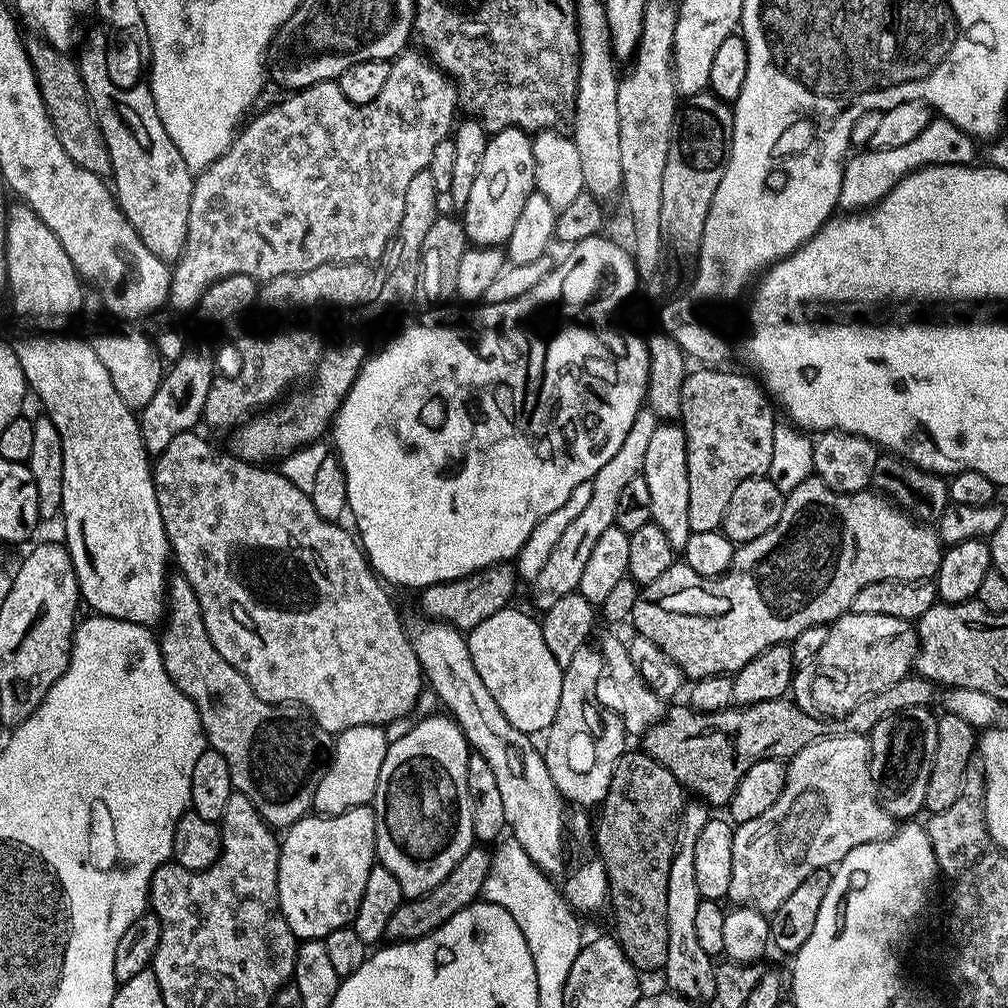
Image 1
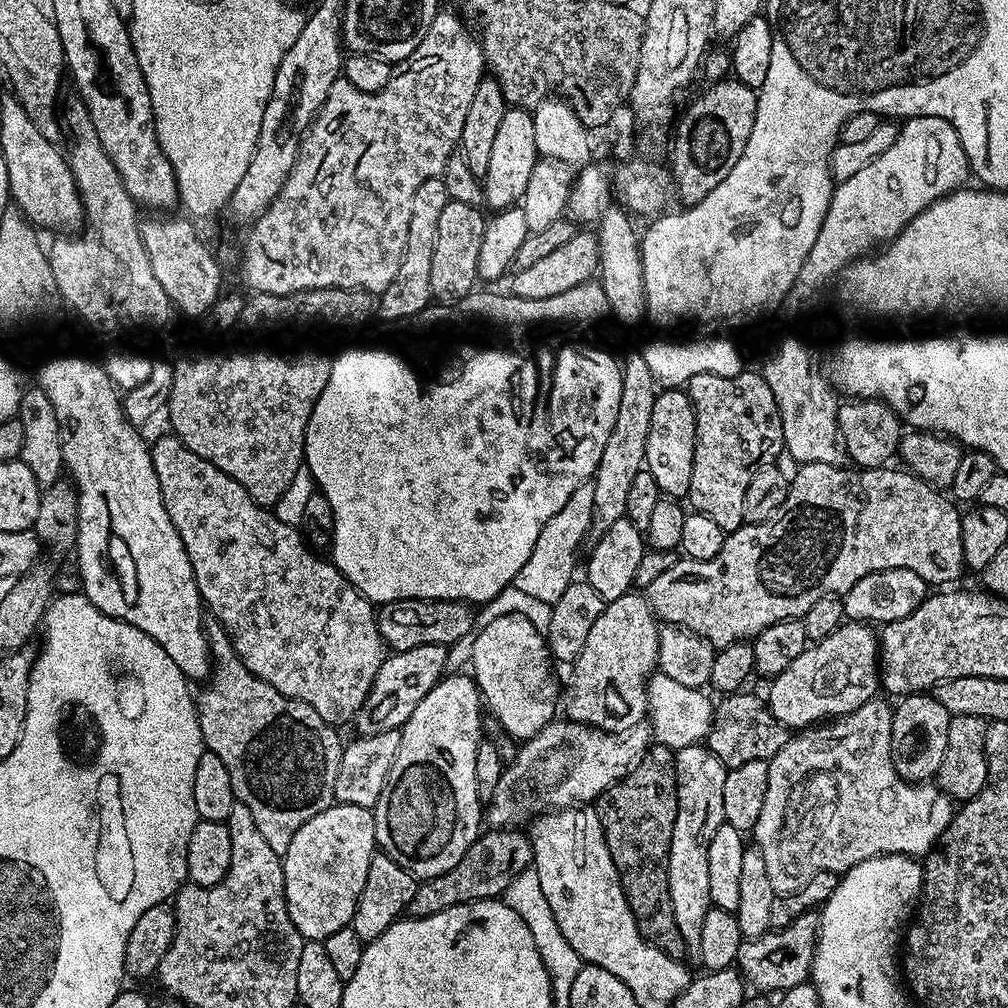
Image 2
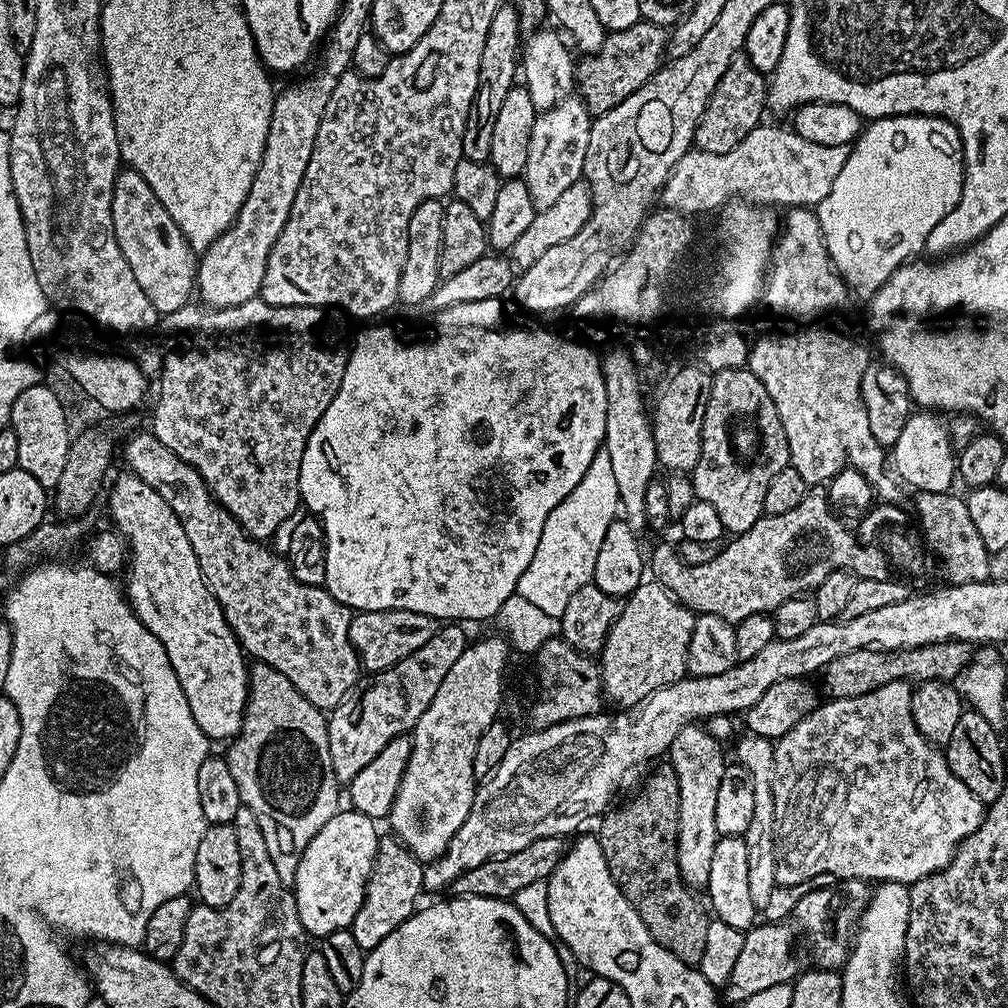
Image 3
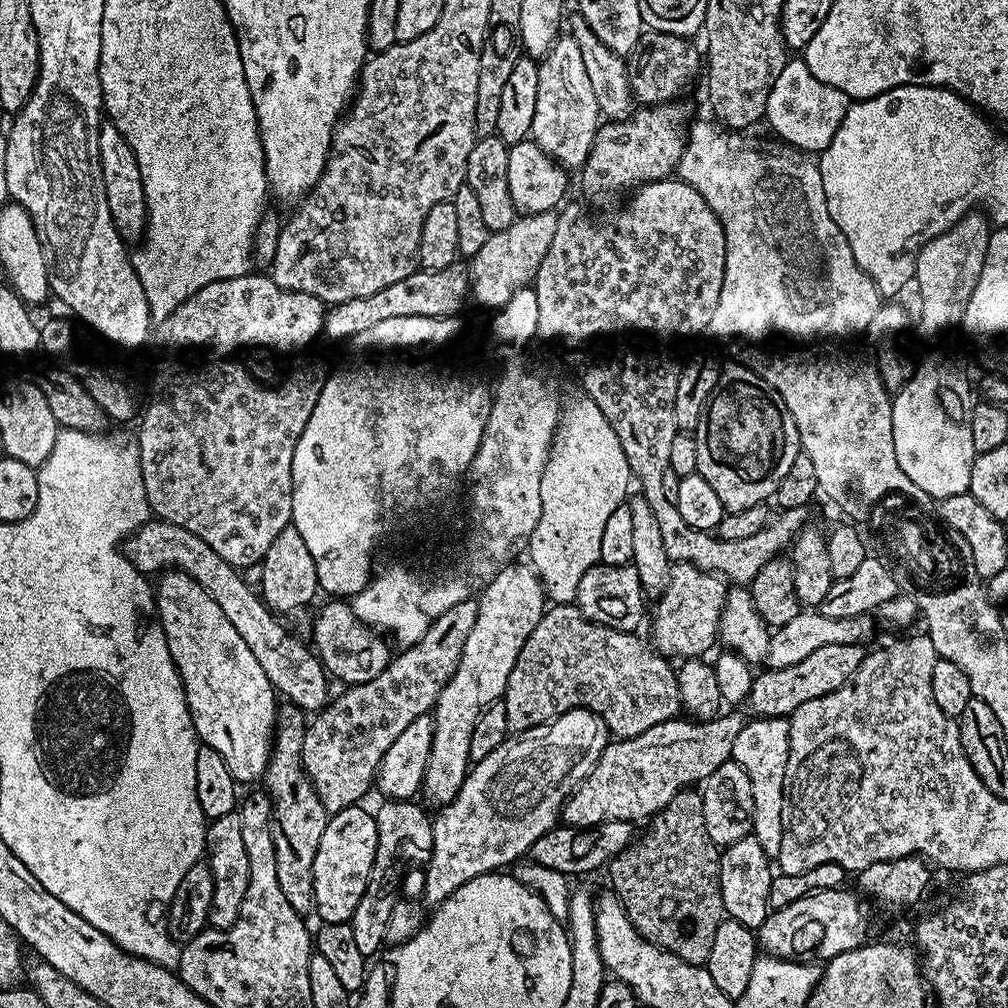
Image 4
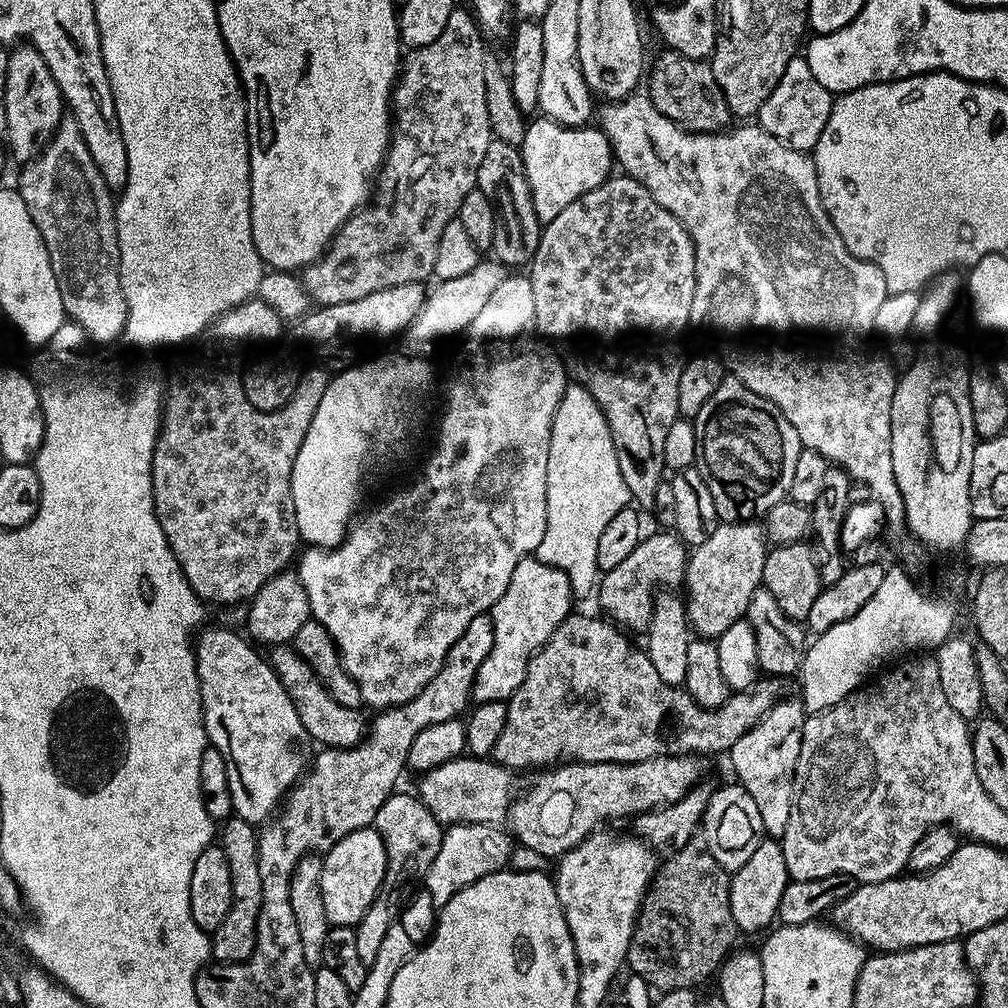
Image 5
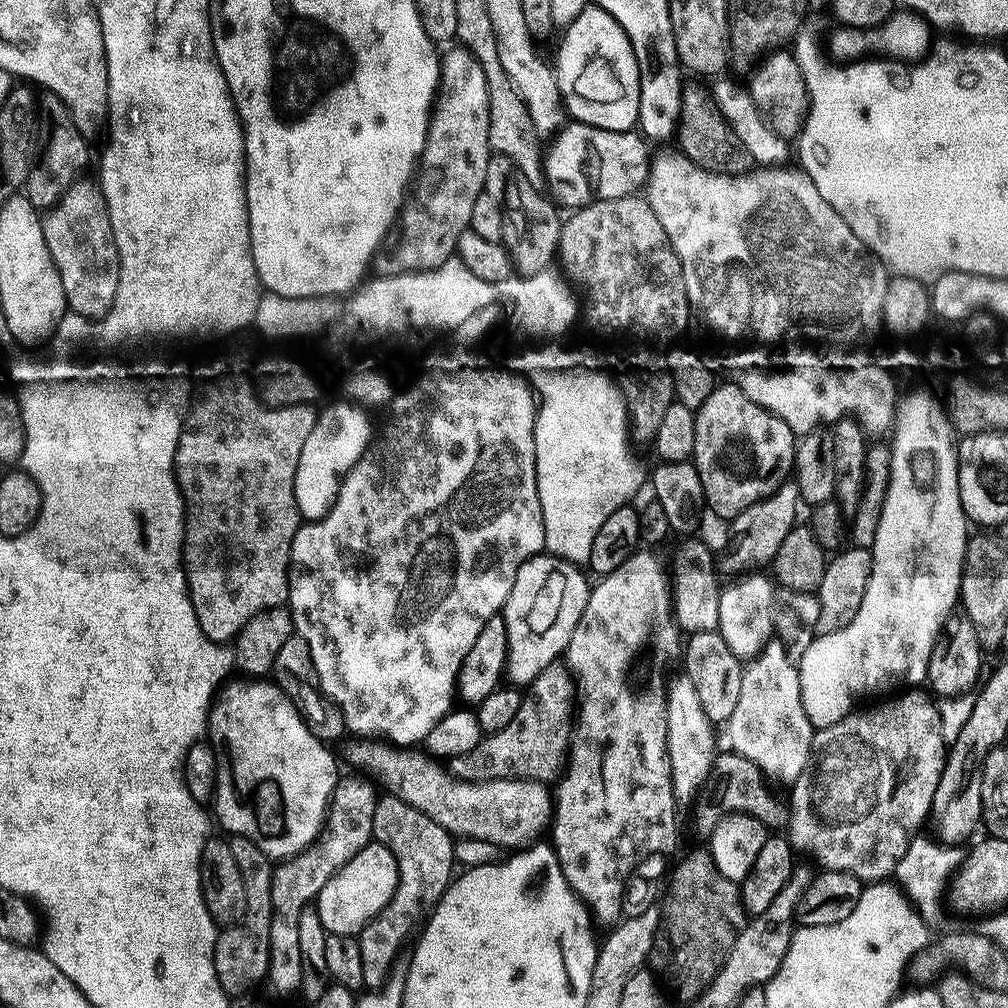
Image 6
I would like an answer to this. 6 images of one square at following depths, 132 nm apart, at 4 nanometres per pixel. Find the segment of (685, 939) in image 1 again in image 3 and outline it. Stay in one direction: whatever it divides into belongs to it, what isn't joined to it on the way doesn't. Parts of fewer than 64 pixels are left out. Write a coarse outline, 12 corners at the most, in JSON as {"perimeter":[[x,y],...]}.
{"perimeter":[[693,722],[666,756],[678,774],[678,870],[710,878],[721,741]]}

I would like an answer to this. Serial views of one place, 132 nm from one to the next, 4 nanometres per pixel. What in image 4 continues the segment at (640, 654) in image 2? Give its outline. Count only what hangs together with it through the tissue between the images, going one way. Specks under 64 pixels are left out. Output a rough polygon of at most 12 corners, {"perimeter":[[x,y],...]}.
{"perimeter":[[683,562],[652,616],[665,658],[715,645],[726,584]]}

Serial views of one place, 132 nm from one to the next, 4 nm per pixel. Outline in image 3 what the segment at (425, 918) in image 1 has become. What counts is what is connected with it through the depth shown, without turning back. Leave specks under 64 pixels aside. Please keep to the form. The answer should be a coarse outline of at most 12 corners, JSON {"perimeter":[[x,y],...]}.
{"perimeter":[[563,836],[466,870],[453,897],[511,901],[547,881],[564,857]]}

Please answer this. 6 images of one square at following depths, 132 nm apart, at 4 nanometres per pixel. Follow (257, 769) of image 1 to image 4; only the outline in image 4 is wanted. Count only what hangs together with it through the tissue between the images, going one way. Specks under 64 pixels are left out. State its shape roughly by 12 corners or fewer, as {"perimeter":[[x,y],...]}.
{"perimeter":[[279,705],[262,777],[282,898],[316,902],[314,854],[330,819],[304,775],[304,712]]}

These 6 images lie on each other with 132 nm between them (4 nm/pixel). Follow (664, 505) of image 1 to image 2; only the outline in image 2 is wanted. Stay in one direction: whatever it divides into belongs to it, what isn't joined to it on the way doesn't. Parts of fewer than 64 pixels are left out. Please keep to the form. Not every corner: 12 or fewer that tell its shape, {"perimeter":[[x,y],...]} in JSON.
{"perimeter":[[661,391],[644,463],[665,493],[688,492],[696,405]]}

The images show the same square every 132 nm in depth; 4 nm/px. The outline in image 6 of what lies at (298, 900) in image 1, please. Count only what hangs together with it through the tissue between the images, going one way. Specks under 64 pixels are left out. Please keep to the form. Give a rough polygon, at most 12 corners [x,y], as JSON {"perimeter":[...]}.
{"perimeter":[[369,842],[317,894],[324,931],[359,937],[394,898],[398,862]]}

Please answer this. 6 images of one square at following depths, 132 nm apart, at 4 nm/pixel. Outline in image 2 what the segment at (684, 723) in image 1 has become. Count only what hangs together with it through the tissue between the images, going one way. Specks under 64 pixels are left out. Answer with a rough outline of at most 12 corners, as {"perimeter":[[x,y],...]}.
{"perimeter":[[749,690],[715,705],[706,746],[726,767],[771,760],[790,738]]}

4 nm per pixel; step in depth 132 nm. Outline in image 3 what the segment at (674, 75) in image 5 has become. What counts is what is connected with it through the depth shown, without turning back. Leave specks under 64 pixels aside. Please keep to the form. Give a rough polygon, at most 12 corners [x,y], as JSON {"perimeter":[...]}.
{"perimeter":[[608,32],[578,64],[589,112],[614,110],[662,67],[669,33]]}

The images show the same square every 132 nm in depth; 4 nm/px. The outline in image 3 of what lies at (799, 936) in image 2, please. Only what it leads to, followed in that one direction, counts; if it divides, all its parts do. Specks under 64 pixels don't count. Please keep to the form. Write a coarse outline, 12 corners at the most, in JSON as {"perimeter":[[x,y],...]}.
{"perimeter":[[866,880],[809,887],[794,920],[822,972],[840,972],[868,908]]}

